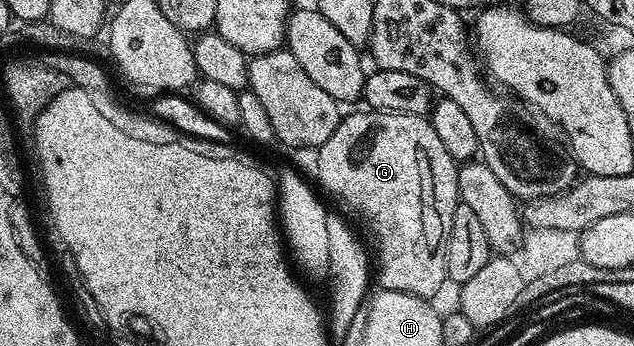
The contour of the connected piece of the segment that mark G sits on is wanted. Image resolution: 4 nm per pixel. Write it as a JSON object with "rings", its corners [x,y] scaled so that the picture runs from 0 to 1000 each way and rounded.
{"rings":[[[577,324],[579,329],[554,329],[536,338],[535,367],[525,382],[525,393],[519,393],[519,405],[513,405],[513,416],[506,416],[500,428],[503,460],[497,468],[497,491],[503,500],[503,526],[509,535],[508,558],[511,564],[524,561],[538,592],[547,607],[555,607],[560,618],[568,618],[579,639],[579,653],[585,662],[585,676],[591,685],[590,731],[598,731],[598,769],[595,757],[595,809],[598,798],[598,827],[607,838],[625,838],[626,844],[639,844],[650,850],[659,861],[675,867],[685,864],[685,850],[697,832],[699,815],[707,812],[705,766],[702,763],[702,728],[705,725],[705,697],[708,694],[708,671],[715,647],[715,613],[724,584],[722,546],[691,549],[686,535],[691,526],[710,529],[721,500],[721,471],[718,460],[708,451],[708,439],[702,439],[702,416],[696,416],[696,402],[689,396],[689,382],[683,382],[678,350],[664,329],[614,329],[609,324]]]}

